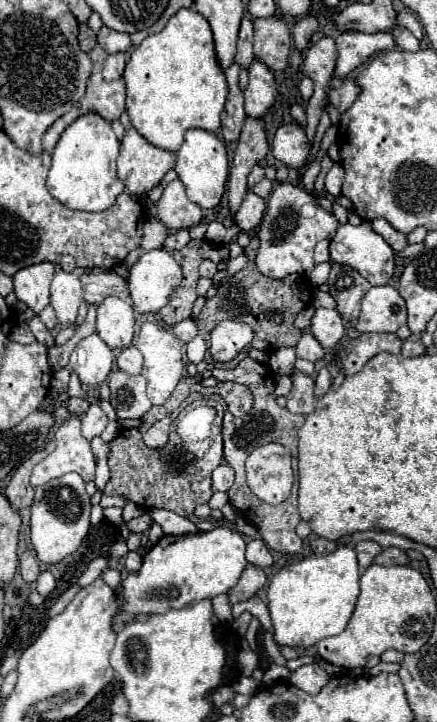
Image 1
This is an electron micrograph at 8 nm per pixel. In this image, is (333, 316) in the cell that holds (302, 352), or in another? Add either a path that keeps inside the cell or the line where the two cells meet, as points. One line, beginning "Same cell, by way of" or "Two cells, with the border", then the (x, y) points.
Two cells, with the border (308, 331), (311, 334), (313, 334), (313, 336), (316, 336), (317, 342), (319, 342), (319, 344), (321, 344), (321, 346), (326, 351)

